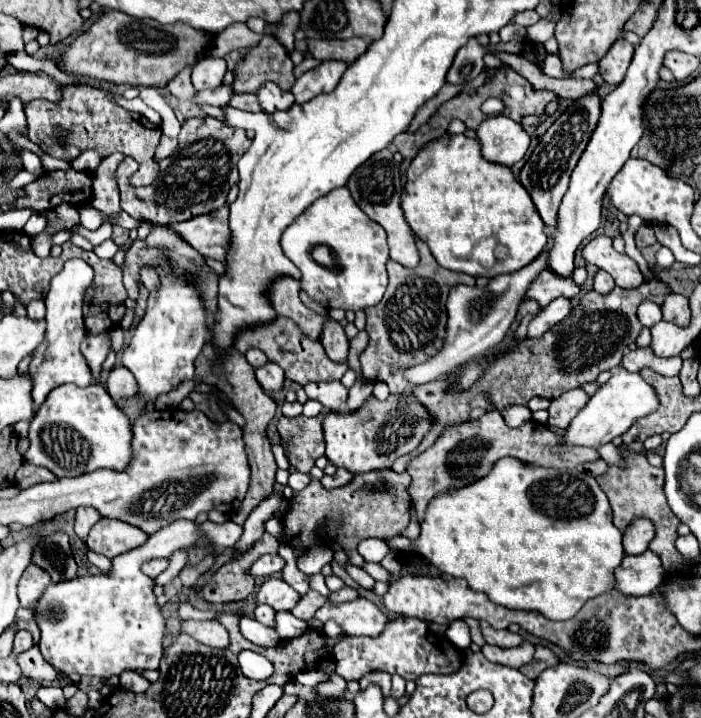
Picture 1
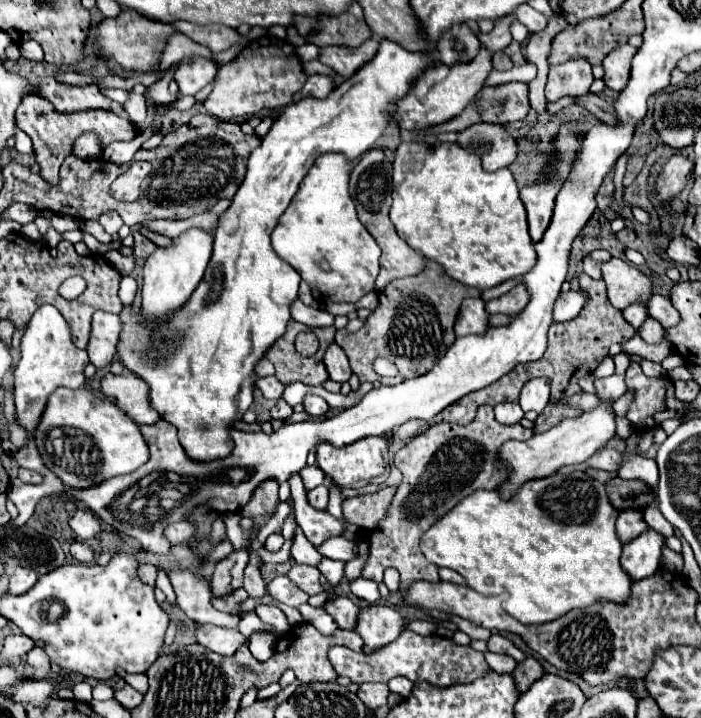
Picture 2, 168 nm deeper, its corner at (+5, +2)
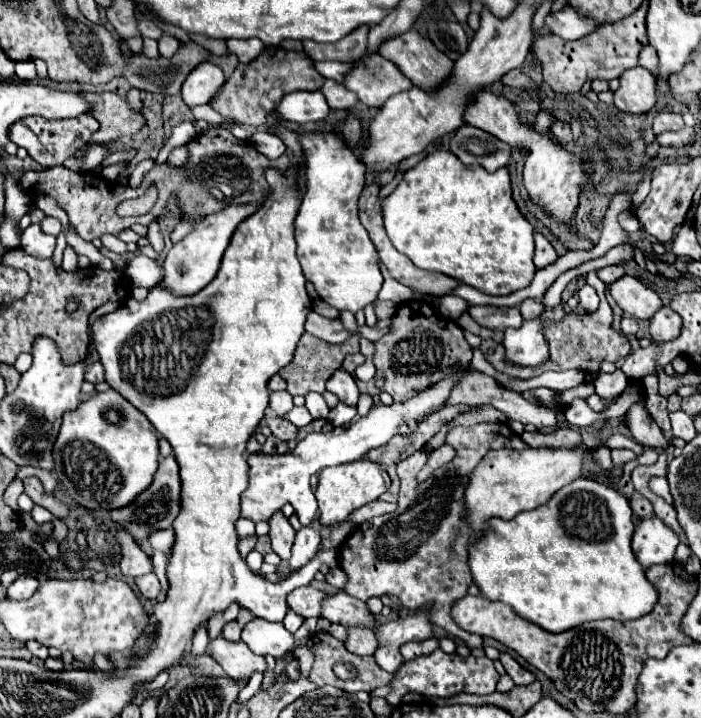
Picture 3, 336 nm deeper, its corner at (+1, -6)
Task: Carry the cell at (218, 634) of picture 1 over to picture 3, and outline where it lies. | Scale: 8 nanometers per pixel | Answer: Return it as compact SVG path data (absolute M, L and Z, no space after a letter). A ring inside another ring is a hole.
M219 636L209 642L209 654L235 680L249 680L253 672L267 670L265 658L253 654L245 642L229 642Z

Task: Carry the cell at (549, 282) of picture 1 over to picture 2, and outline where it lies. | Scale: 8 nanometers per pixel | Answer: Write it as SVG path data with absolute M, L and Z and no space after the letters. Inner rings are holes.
M519 282L507 294L503 294L495 300L489 300L487 302L487 312L491 312L491 314L517 314L527 306L527 302L529 302L527 288L523 288L523 284Z

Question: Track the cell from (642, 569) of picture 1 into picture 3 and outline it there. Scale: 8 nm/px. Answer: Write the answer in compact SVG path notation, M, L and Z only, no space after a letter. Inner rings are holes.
M641 518L633 534L633 552L643 568L673 562L679 536L661 518Z

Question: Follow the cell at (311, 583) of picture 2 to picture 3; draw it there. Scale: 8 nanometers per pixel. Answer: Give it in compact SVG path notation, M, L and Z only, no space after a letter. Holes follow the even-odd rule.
M337 592L323 600L323 616L341 626L369 626L369 630L377 630L377 620L367 608L365 602L355 600L345 592Z

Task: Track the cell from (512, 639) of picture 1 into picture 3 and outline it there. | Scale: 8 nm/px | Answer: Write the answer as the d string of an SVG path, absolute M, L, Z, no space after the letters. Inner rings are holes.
M503 652L499 660L501 660L505 672L511 676L511 680L513 680L517 686L527 686L527 684L535 682L535 676L533 676L529 670L525 670L523 666L519 666L507 652Z

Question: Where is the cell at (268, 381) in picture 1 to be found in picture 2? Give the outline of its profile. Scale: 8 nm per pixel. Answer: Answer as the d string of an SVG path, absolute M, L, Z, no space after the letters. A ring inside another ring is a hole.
M265 376L265 378L257 378L257 388L263 392L265 398L271 398L271 400L279 400L283 396L283 390L285 386L275 378L275 376Z

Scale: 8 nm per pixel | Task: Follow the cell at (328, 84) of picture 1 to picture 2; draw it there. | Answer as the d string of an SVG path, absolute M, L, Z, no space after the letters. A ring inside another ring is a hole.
M313 74L307 78L307 82L303 84L303 88L295 94L293 100L301 100L305 96L313 96L313 98L325 98L331 90L333 90L333 78L325 76L325 74Z

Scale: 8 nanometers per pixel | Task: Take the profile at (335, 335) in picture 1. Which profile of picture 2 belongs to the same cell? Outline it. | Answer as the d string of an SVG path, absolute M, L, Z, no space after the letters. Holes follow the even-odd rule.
M333 342L331 348L327 348L325 352L325 366L327 366L327 372L329 372L329 378L335 380L335 382L347 382L351 378L351 368L349 368L349 360L347 360L347 354L343 354L343 348L337 346Z

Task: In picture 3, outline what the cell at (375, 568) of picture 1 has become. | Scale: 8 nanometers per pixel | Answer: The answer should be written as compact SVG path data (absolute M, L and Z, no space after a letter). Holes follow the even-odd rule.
M329 568L329 572L325 574L325 580L331 584L331 586L335 586L335 588L343 588L345 586L345 582L347 582L347 576L345 576L345 572L341 570L341 568Z

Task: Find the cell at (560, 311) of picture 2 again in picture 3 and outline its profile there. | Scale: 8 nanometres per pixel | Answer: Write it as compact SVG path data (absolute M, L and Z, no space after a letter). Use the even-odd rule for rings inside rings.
M585 284L581 290L579 290L579 306L585 310L585 312L595 312L599 308L599 296L595 292L595 288L591 288L589 284Z

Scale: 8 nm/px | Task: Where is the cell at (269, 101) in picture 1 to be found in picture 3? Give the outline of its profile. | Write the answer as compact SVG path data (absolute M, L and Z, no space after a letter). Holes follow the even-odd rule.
M253 132L251 136L251 144L261 152L265 154L269 160L275 160L279 158L281 154L285 154L285 144L279 136L275 134L269 134L269 132Z

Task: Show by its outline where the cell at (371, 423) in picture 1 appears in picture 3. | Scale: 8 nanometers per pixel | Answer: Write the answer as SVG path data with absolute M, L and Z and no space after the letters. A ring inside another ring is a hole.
M367 460L323 468L319 472L319 484L315 490L315 498L319 502L319 522L323 526L345 522L351 516L351 512L355 512L359 506L365 506L367 502L375 502L389 488L389 484L391 480L387 472L375 462L367 462Z

